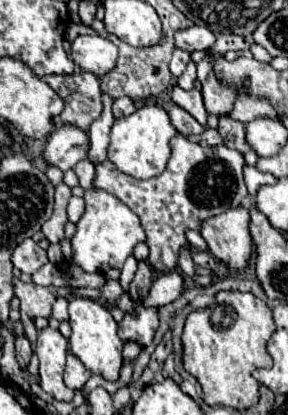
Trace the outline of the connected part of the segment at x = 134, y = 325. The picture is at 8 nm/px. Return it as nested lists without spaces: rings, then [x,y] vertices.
[[[140,308],[138,316],[130,314],[124,316],[124,320],[118,324],[118,336],[122,340],[138,340],[142,346],[146,346],[152,342],[156,328],[158,328],[156,308]]]

